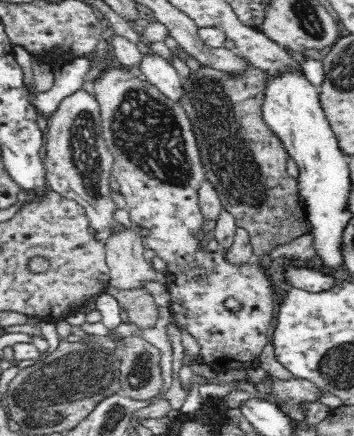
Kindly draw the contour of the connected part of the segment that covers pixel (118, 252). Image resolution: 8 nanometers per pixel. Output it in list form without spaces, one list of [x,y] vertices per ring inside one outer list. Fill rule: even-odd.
[[[121,228],[117,232],[107,233],[103,244],[110,270],[110,284],[113,286],[129,290],[144,288],[144,282],[149,279],[165,283],[164,273],[156,272],[145,258],[145,244],[133,229]]]

